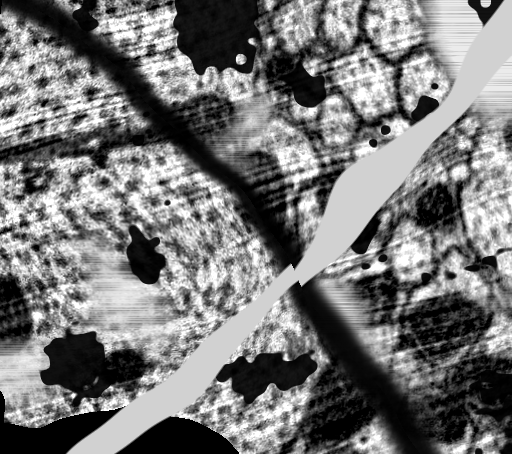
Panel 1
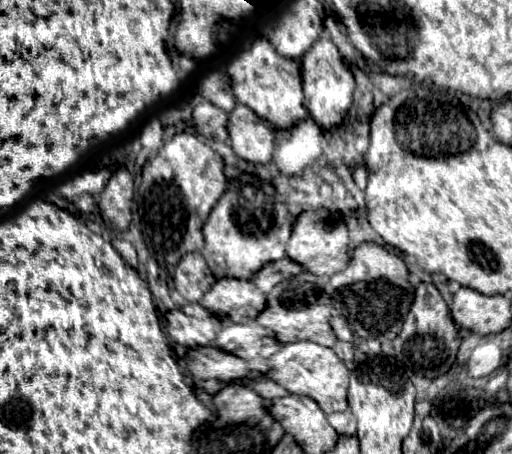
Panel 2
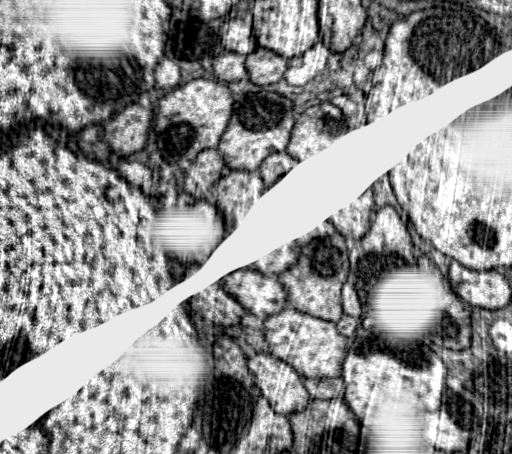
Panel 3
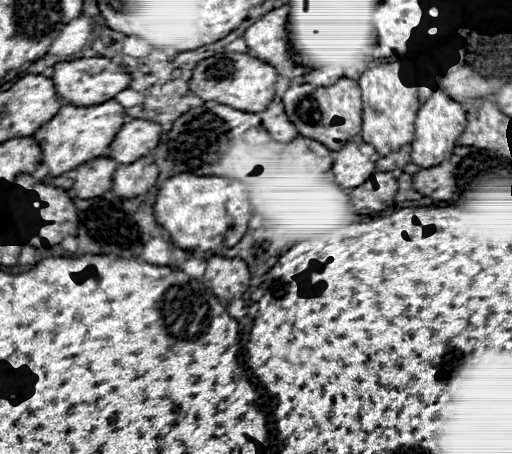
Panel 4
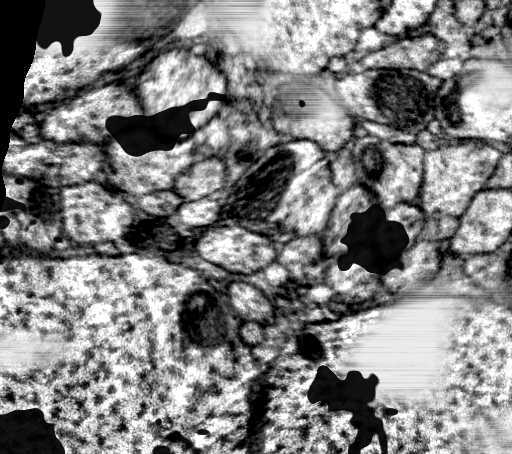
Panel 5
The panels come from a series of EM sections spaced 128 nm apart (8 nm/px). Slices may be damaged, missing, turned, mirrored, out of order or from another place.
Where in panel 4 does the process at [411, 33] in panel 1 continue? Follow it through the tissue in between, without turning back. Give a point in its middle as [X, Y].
[28, 103]

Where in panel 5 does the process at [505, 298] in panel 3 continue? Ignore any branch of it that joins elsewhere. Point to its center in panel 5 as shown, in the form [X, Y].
[413, 0]

